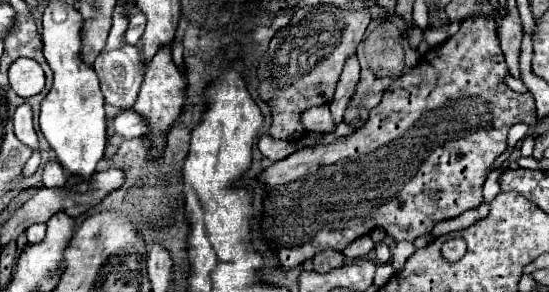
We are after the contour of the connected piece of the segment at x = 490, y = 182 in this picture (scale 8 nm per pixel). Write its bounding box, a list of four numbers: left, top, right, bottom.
[483,168,502,204]

